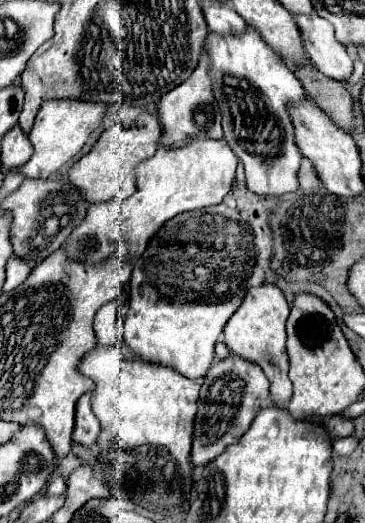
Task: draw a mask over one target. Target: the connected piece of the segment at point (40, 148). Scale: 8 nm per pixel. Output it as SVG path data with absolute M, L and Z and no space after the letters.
M48 100L42 104L34 128L28 134L34 154L32 158L18 168L18 172L30 180L34 178L48 178L54 174L62 164L66 164L74 154L80 152L88 136L100 126L100 120L104 116L108 106L104 104L92 104L92 102L80 102L80 100Z

